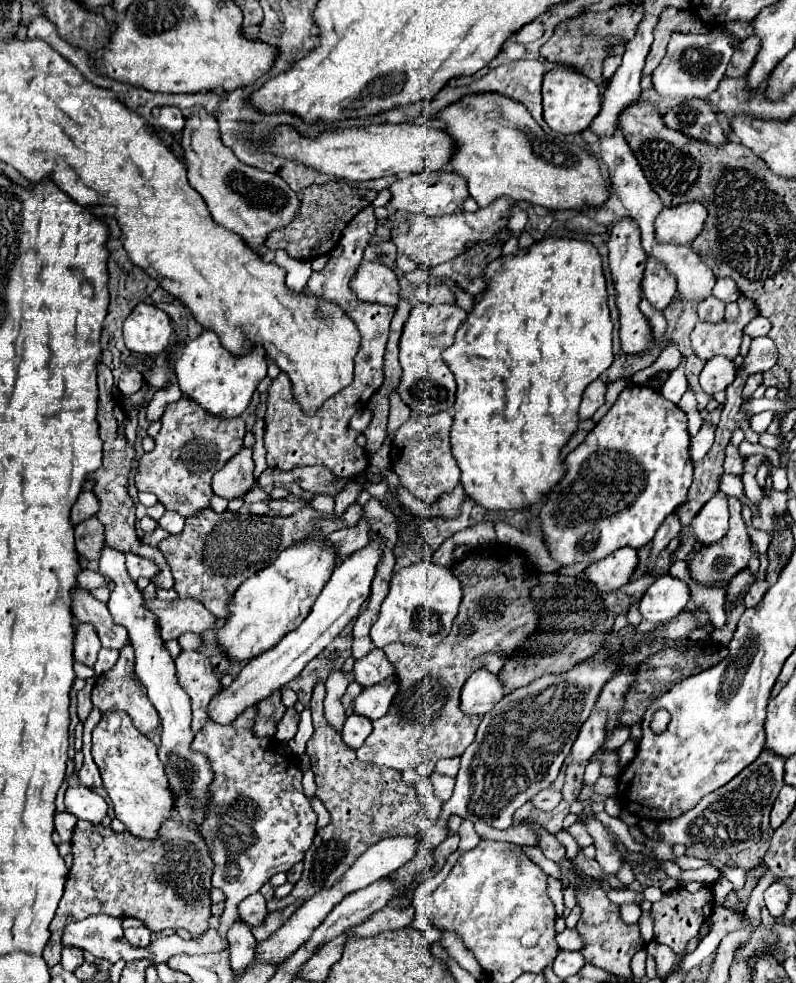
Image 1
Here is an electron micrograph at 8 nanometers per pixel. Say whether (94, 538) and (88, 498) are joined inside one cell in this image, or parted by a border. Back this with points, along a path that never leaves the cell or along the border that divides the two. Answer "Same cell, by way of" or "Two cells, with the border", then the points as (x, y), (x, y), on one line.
Two cells, with the border (75, 527), (77, 525), (80, 525), (80, 522), (84, 522), (84, 520), (88, 520), (88, 518), (95, 517)

